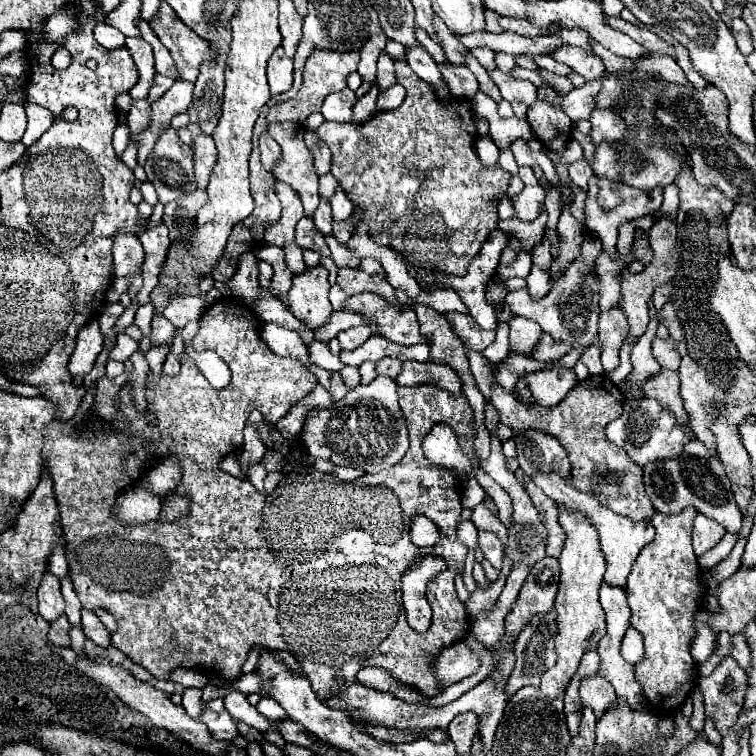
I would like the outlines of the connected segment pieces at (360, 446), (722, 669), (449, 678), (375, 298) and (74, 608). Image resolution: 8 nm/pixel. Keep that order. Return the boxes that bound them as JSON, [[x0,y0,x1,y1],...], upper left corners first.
[[300,376,410,472],[698,656,748,734],[434,642,480,690],[344,292,426,346],[60,576,82,626]]

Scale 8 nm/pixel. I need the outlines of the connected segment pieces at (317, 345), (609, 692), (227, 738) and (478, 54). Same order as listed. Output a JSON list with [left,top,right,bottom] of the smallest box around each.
[[308,340,344,372],[580,674,616,720],[200,704,238,742],[470,48,496,70]]

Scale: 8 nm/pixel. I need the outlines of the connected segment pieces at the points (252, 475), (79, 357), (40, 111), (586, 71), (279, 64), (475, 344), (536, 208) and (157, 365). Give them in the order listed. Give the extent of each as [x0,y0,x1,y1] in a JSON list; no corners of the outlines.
[[248,464,266,492],[68,318,104,376],[22,100,54,148],[550,46,606,82],[268,46,292,96],[446,312,496,350],[512,168,546,222],[146,346,170,378]]

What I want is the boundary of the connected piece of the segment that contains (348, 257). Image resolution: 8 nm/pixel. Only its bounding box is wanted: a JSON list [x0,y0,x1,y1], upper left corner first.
[326,236,360,268]

